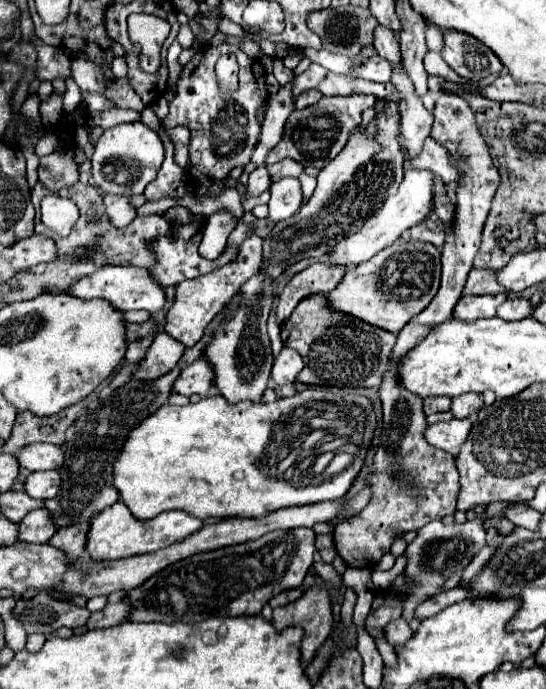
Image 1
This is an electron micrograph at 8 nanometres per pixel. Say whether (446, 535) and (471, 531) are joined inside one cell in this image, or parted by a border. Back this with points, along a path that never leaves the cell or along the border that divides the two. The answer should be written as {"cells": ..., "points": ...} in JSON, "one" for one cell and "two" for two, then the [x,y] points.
{"cells":"one","points":[[458,531]]}

